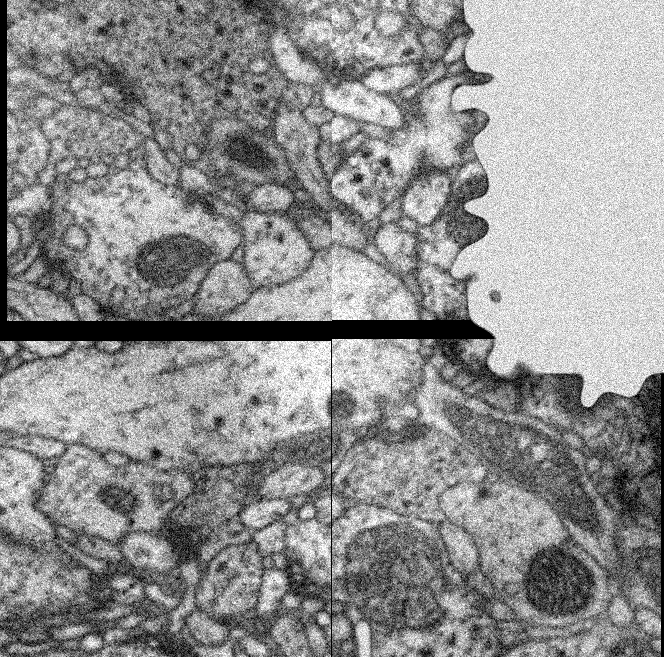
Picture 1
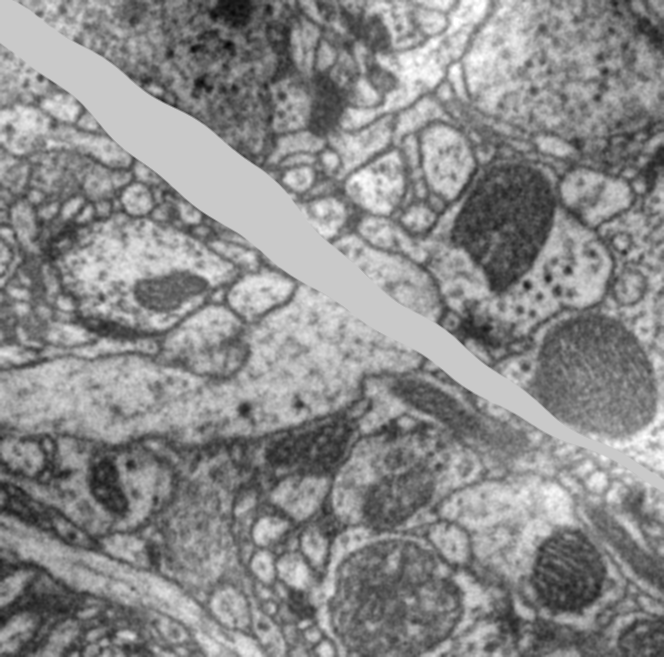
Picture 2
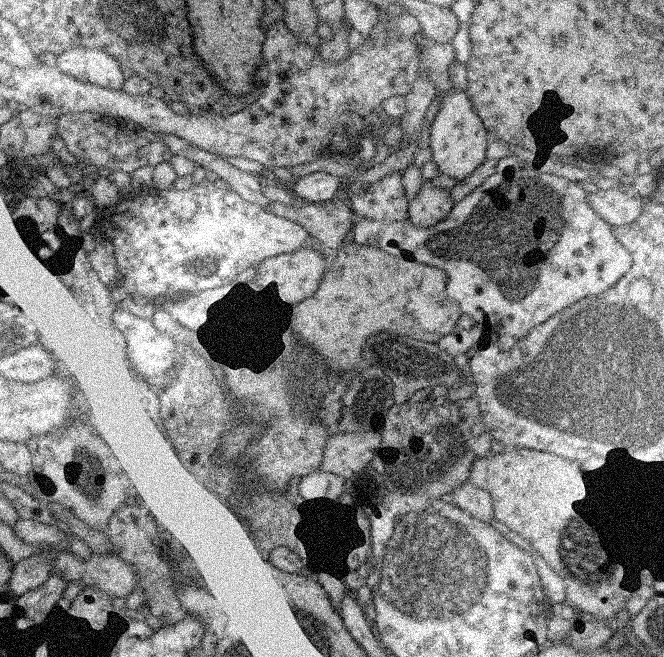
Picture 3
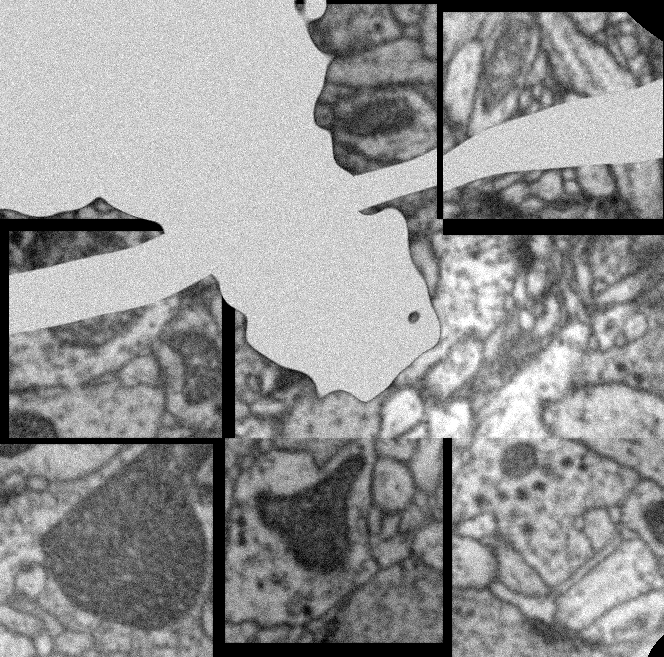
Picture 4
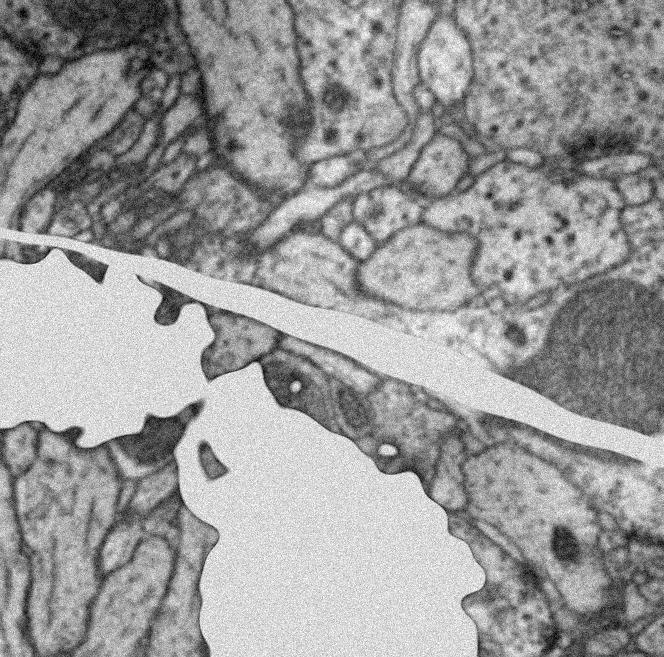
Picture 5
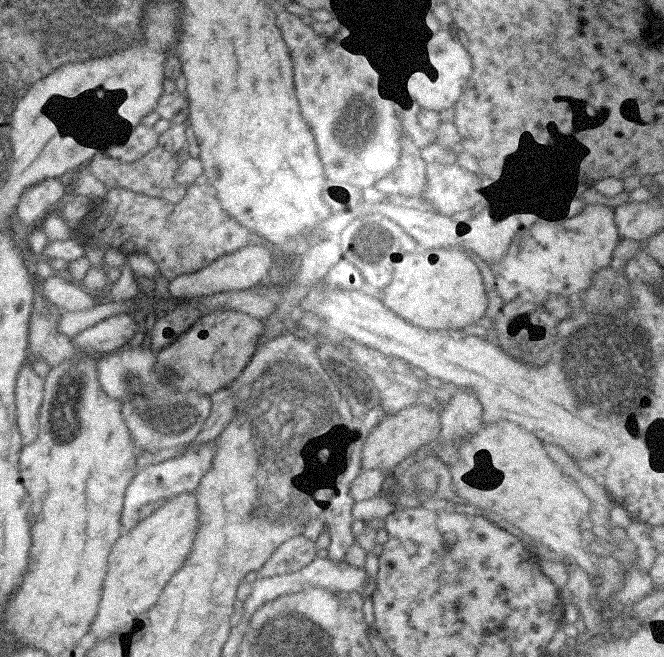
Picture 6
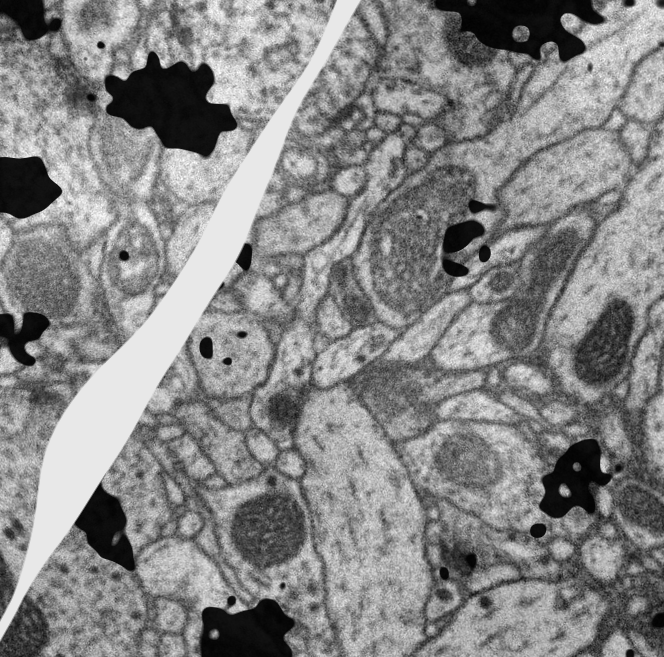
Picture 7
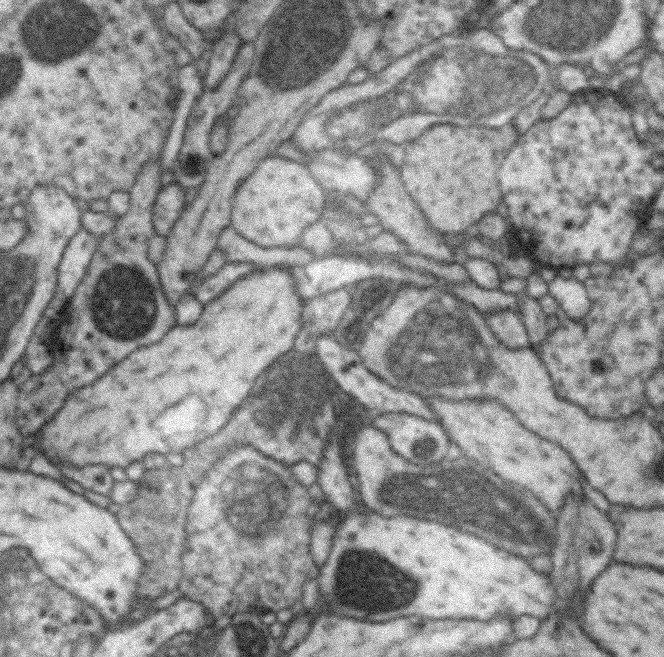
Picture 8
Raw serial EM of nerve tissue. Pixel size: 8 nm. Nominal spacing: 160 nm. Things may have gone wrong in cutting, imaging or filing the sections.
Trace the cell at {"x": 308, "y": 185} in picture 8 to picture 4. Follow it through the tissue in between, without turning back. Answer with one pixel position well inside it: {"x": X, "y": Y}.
{"x": 338, "y": 419}

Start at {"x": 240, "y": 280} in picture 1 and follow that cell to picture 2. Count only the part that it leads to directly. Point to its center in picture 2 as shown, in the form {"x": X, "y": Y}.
{"x": 205, "y": 345}

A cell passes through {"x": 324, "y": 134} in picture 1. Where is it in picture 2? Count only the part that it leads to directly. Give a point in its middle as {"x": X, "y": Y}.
{"x": 419, "y": 71}

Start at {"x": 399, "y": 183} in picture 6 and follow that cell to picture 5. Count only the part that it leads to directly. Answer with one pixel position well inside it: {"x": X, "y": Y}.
{"x": 415, "y": 15}

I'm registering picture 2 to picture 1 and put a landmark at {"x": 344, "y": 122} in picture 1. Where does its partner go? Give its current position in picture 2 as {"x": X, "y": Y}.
{"x": 362, "y": 109}

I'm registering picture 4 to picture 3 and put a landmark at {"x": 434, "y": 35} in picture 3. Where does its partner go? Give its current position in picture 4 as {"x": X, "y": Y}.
{"x": 529, "y": 579}

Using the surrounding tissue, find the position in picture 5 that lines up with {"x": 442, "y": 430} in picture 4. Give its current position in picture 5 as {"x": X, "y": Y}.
{"x": 349, "y": 185}

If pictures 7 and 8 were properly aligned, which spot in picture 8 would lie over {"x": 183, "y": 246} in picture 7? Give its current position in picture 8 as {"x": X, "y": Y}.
{"x": 366, "y": 177}

